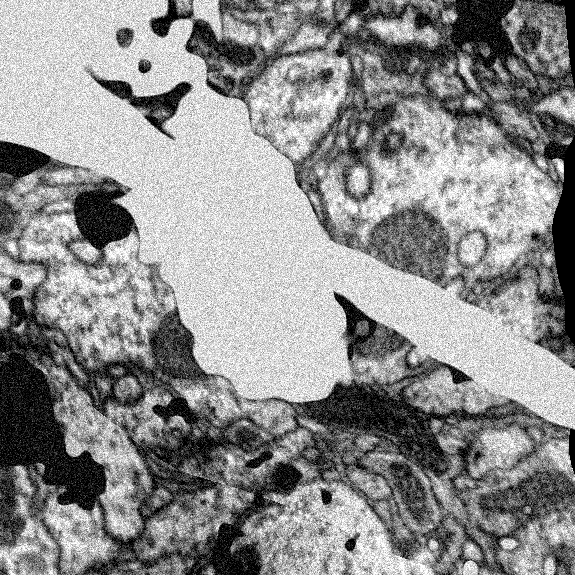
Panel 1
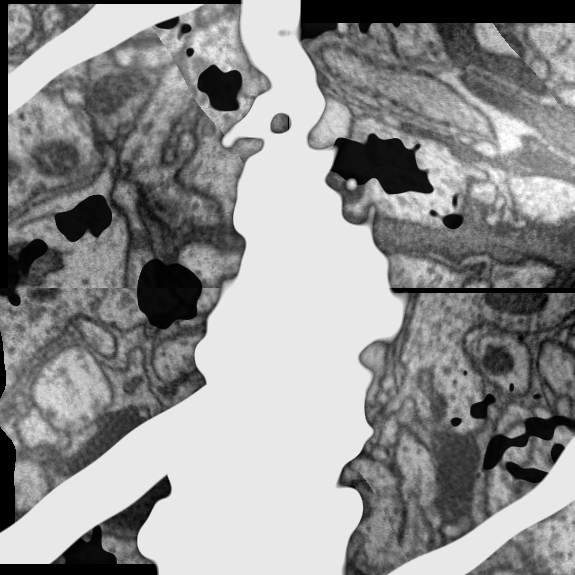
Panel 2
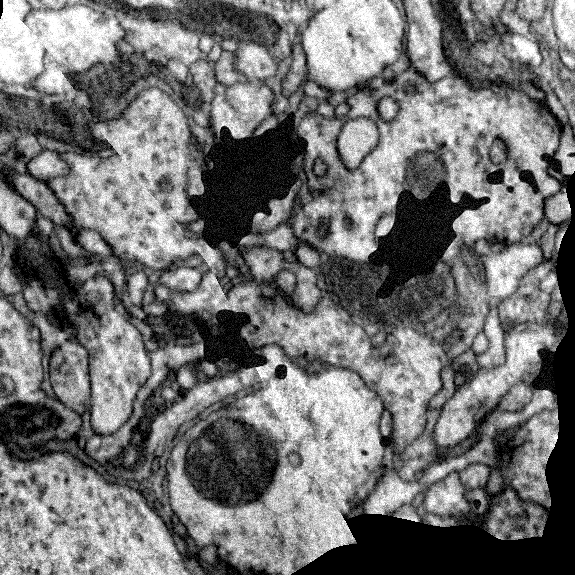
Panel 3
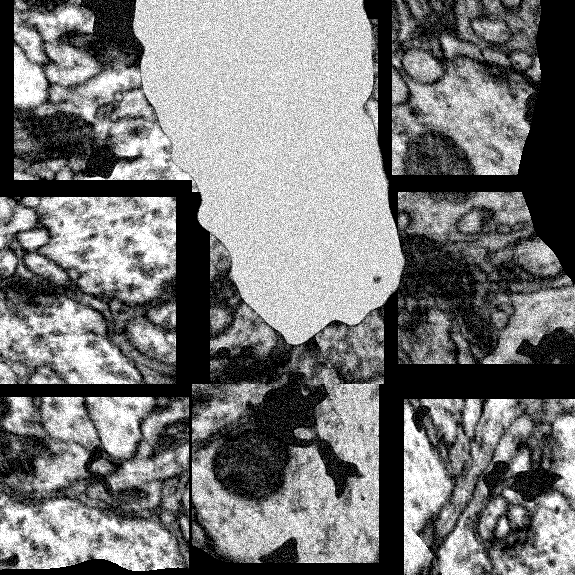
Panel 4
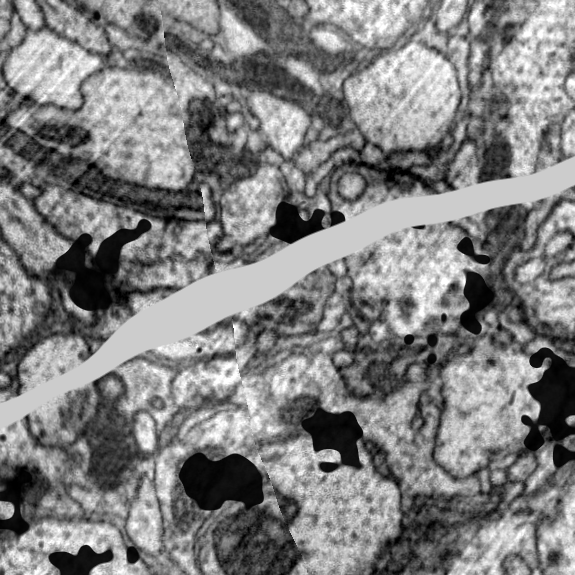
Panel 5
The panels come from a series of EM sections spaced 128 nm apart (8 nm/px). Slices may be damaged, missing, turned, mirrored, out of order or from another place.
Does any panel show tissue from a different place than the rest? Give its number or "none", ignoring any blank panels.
none

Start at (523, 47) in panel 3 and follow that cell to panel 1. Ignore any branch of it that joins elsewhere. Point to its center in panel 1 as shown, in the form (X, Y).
(442, 87)

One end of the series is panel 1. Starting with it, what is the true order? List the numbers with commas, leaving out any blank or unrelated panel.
1, 4, 3, 5, 2

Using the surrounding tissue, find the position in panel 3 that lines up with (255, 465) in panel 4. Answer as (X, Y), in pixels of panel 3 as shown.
(232, 460)

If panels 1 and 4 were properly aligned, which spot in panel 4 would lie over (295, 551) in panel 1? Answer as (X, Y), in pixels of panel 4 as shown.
(310, 455)

